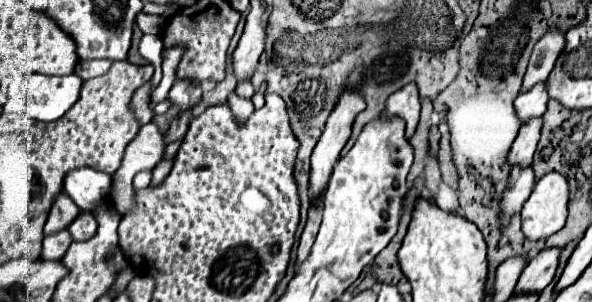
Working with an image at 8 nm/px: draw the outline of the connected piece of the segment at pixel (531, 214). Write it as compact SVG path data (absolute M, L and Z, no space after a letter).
M559 172L545 174L525 200L521 218L527 240L543 240L565 226L569 186Z

